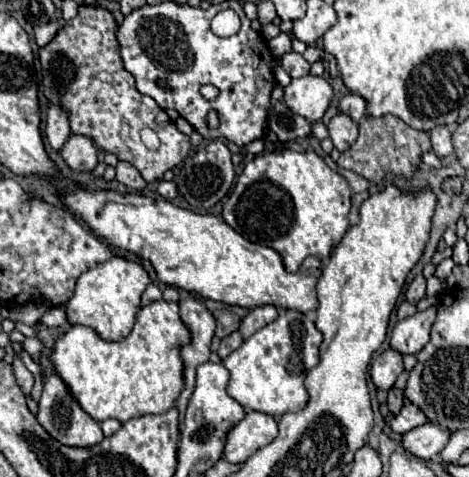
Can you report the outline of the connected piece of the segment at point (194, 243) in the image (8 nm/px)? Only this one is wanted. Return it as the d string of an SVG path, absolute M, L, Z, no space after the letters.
M78 189L78 193L66 195L62 201L70 211L82 217L96 235L104 237L106 243L150 259L158 279L166 285L182 287L202 295L204 299L246 309L260 305L296 309L300 313L318 309L316 281L322 265L316 257L308 257L300 271L290 273L274 249L246 241L240 233L226 225L224 219L214 215L196 215L168 203L166 199Z

